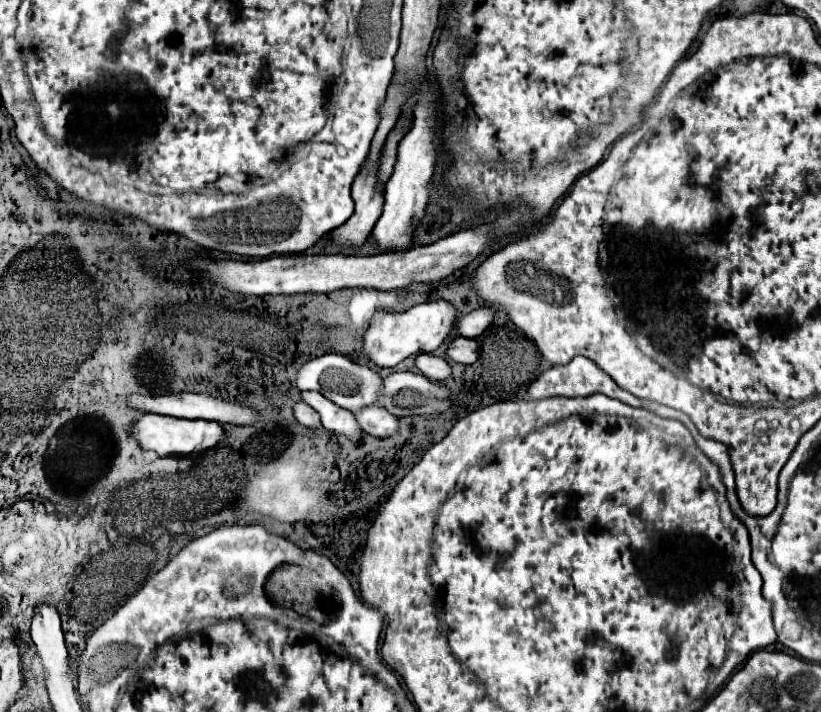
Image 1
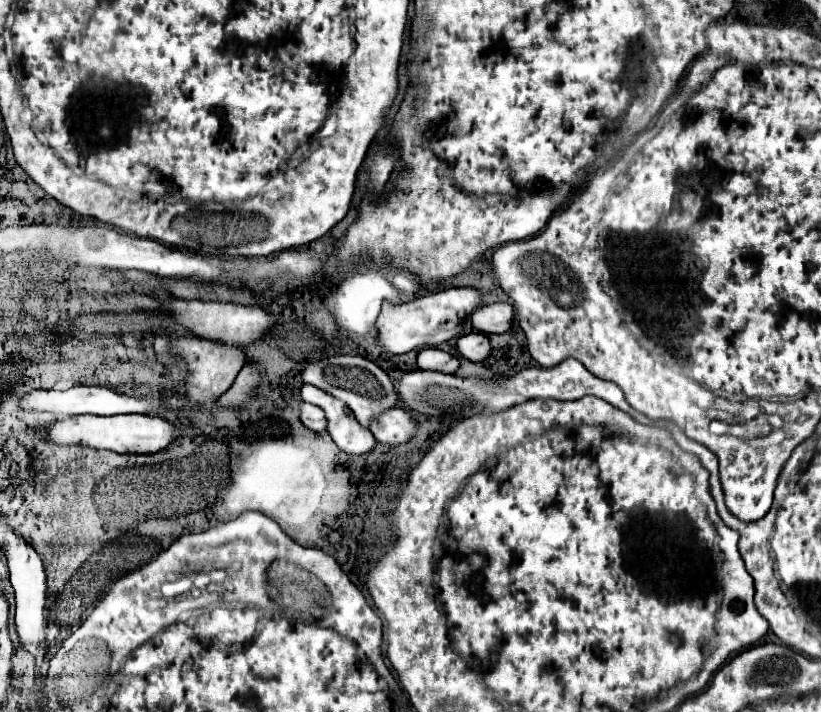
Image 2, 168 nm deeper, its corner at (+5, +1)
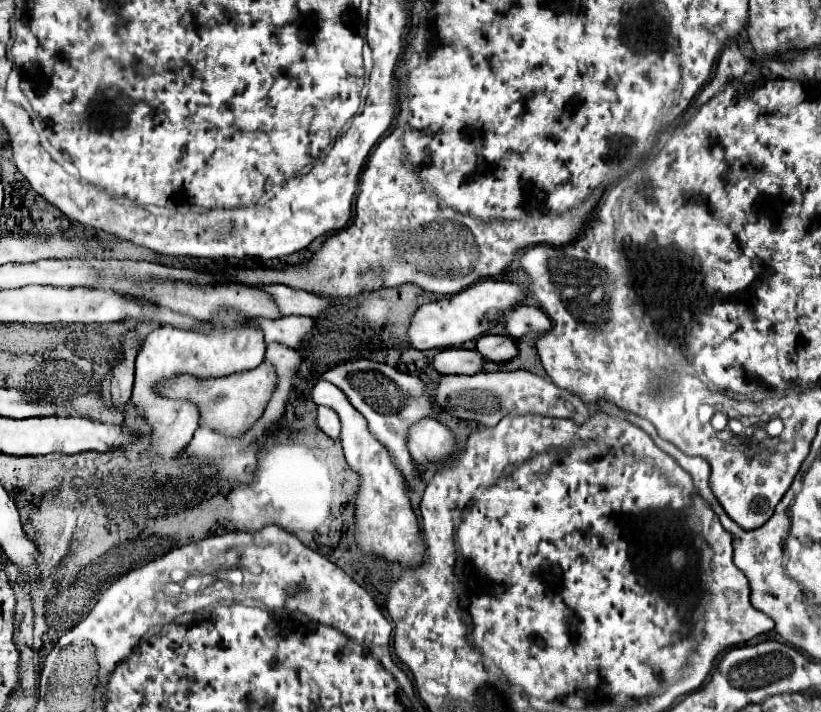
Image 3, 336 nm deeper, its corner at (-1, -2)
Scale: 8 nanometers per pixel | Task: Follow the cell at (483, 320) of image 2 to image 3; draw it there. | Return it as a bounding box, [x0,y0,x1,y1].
[506,305,550,339]

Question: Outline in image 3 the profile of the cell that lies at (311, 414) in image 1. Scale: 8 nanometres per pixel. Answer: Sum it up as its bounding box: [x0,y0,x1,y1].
[318,407,340,437]

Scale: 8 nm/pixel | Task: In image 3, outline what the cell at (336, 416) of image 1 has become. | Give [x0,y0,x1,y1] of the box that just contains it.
[312,379,424,567]

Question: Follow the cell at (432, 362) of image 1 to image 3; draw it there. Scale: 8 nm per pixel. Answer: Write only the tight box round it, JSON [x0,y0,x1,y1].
[434,349,486,375]

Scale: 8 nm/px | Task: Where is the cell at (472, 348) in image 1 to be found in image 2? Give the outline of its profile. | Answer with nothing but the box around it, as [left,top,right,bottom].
[456,334,492,362]

